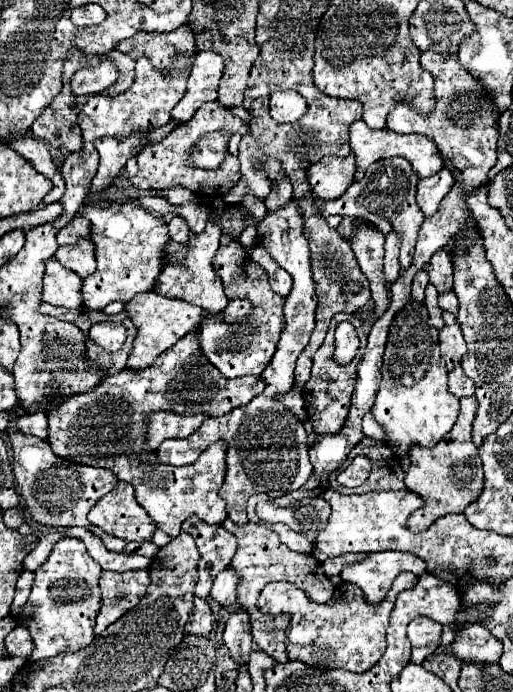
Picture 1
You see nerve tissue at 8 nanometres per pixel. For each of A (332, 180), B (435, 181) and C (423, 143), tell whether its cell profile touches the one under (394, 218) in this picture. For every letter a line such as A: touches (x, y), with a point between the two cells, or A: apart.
A: touches (338, 197)
B: touches (416, 200)
C: touches (388, 158)

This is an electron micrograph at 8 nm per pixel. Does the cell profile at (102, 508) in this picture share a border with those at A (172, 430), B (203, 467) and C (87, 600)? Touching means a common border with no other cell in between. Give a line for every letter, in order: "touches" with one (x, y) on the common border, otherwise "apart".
A: apart
B: touches (139, 503)
C: apart

